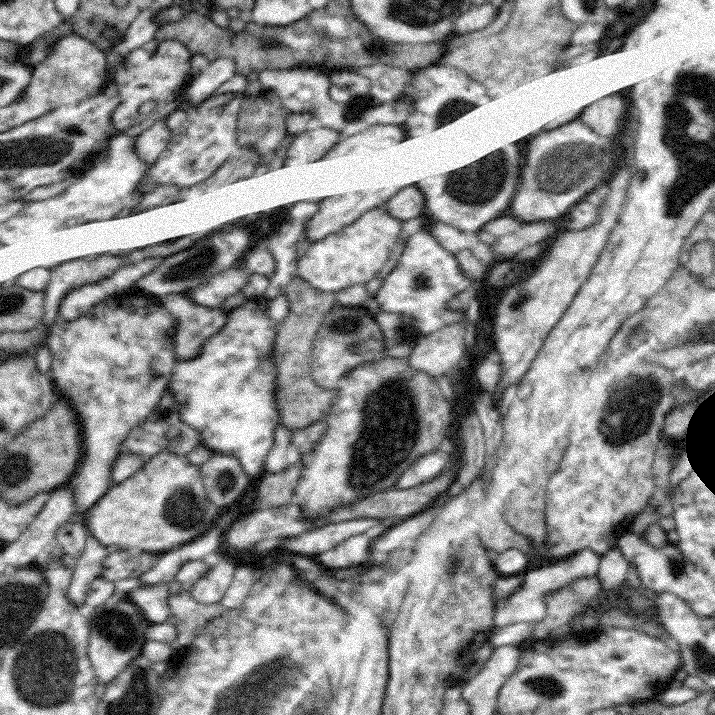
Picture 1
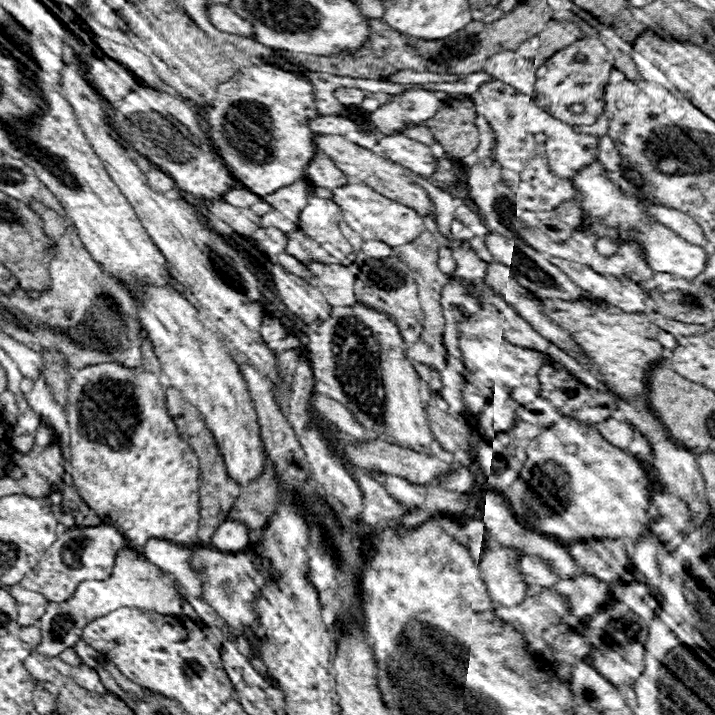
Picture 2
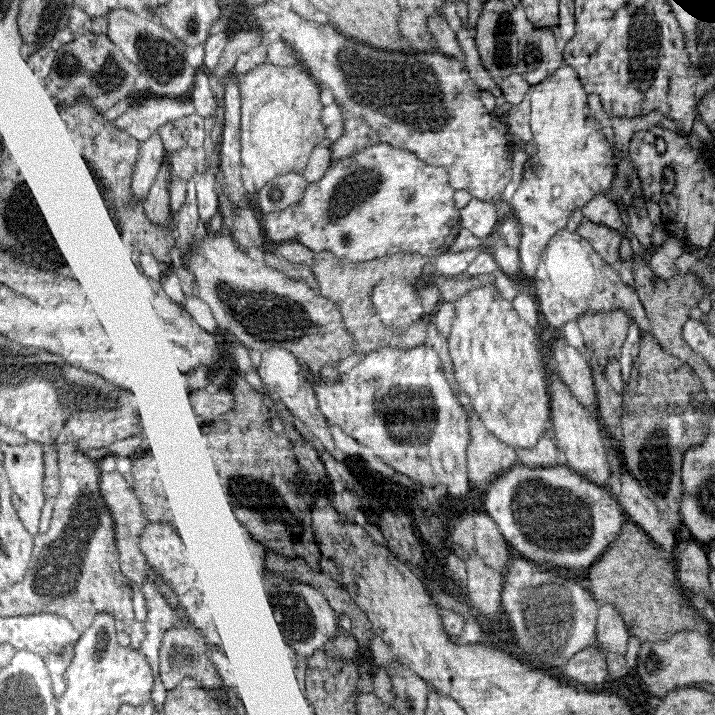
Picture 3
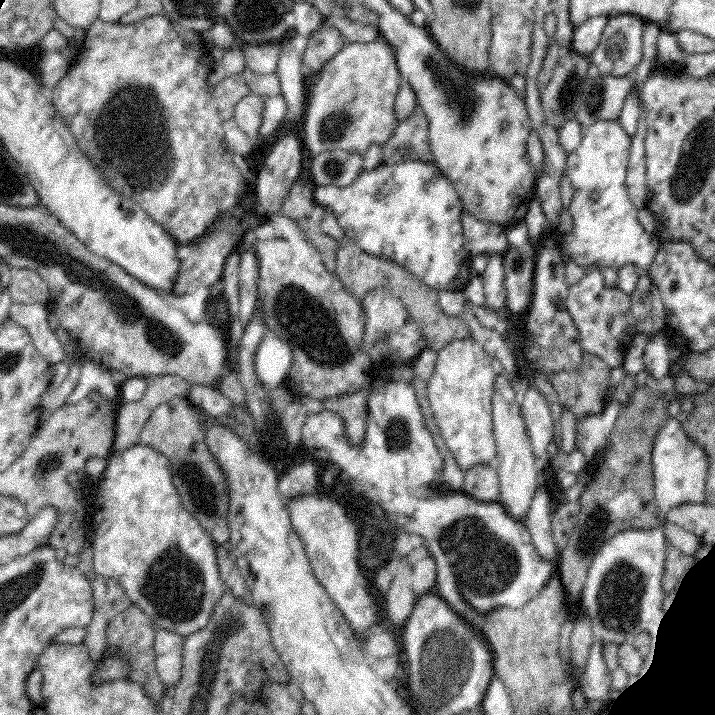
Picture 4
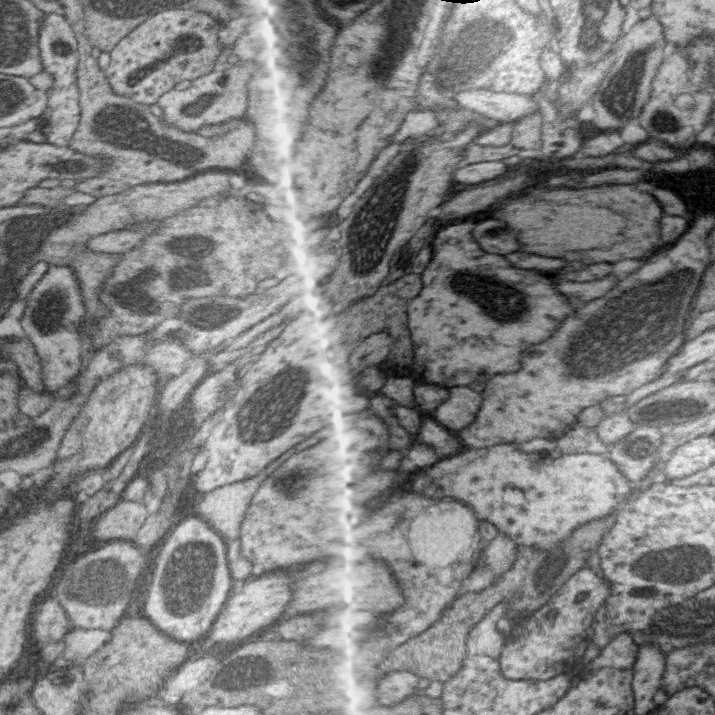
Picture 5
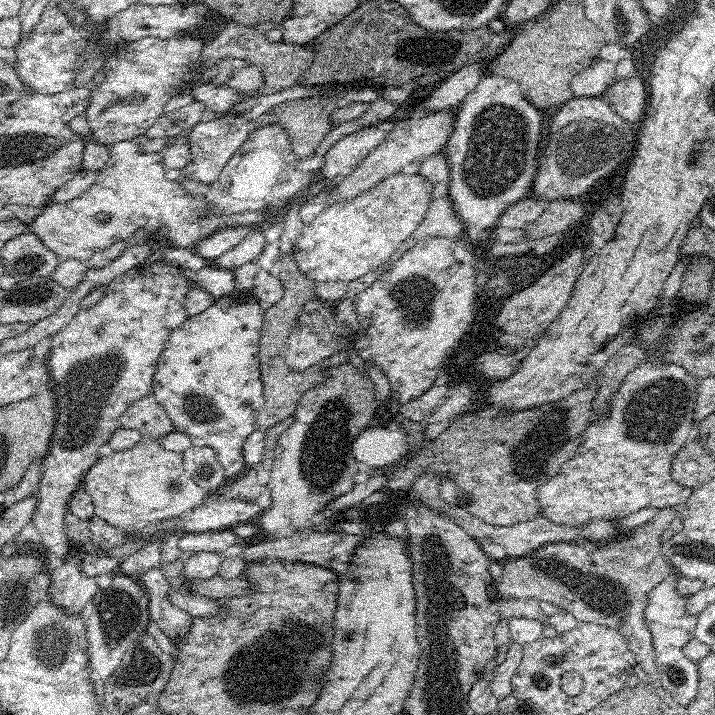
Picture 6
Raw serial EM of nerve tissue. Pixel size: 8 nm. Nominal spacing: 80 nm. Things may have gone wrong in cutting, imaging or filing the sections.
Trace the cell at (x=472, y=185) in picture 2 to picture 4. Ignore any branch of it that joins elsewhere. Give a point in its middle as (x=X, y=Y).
(x=518, y=263)

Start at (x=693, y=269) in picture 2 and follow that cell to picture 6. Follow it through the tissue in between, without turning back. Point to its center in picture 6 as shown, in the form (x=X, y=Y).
(x=134, y=194)

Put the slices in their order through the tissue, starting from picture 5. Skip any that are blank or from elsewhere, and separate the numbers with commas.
5, 3, 6, 4, 1, 2

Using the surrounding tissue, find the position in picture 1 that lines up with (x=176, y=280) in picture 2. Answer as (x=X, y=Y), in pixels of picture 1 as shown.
(x=570, y=306)

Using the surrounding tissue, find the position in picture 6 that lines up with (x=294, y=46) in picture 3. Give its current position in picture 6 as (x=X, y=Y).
(x=71, y=490)

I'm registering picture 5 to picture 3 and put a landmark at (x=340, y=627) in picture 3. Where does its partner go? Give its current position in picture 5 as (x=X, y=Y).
(x=64, y=363)

